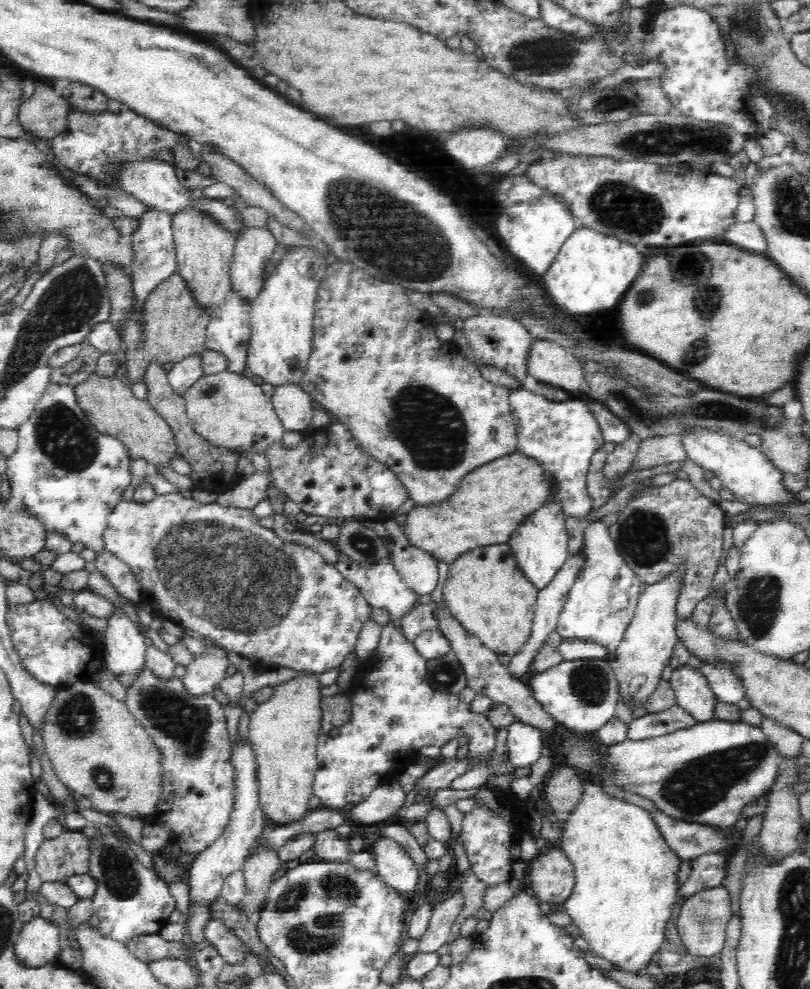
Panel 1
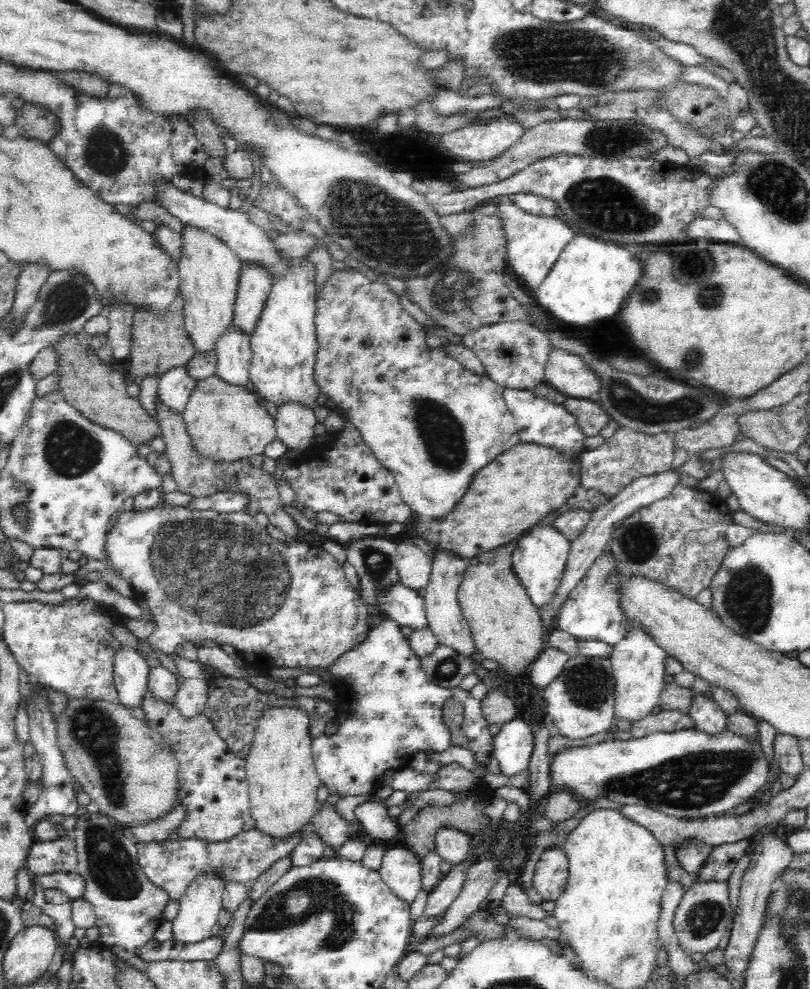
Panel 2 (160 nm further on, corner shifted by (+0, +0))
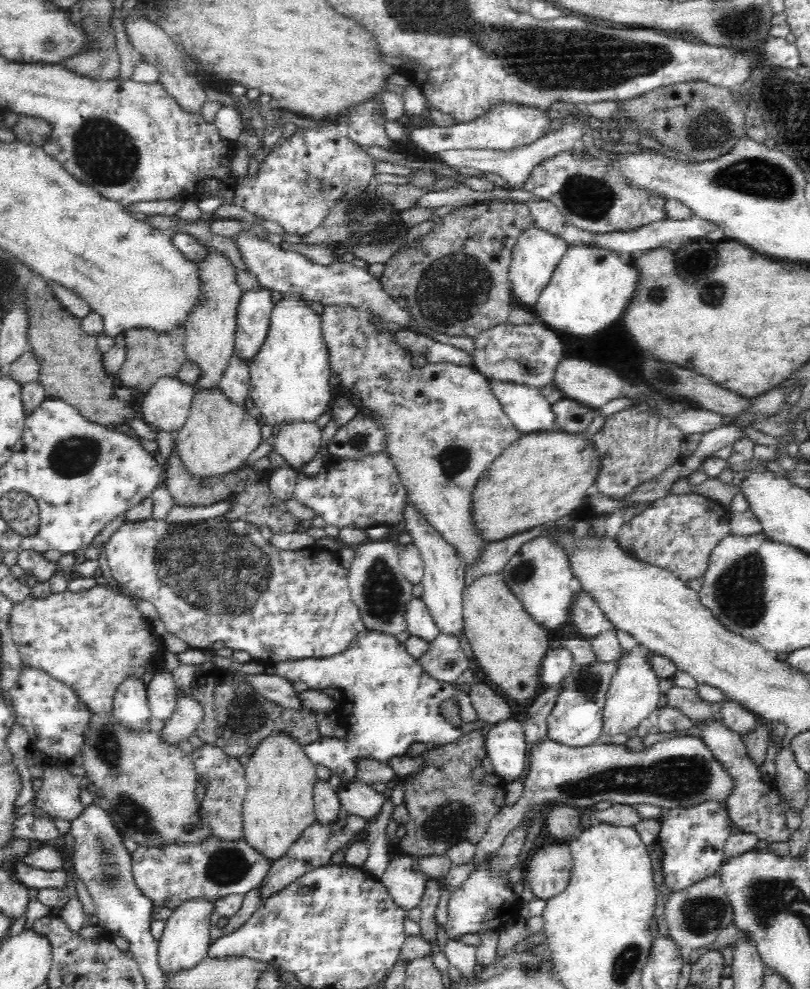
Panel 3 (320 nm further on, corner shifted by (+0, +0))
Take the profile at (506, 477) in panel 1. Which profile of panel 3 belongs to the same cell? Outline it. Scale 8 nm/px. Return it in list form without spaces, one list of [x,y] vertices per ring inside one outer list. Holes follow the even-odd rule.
[[[534,432],[522,435],[502,451],[480,475],[471,494],[471,528],[485,542],[500,542],[546,523],[570,517],[588,500],[587,489],[595,484],[598,462],[587,434]]]

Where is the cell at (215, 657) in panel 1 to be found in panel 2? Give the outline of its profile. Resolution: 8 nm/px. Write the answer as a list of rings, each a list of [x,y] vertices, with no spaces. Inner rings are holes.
[[[186,678],[179,685],[174,702],[183,716],[192,718],[204,712],[208,696],[209,680],[207,678]]]

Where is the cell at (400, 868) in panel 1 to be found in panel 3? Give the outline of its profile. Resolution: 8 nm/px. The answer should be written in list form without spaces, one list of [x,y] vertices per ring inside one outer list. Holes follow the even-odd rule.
[[[406,854],[394,856],[380,879],[398,906],[406,910],[419,906],[426,874],[422,872],[417,858]]]

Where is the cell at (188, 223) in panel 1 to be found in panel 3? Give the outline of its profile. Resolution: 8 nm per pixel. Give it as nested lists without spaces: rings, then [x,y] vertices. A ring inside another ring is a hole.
[[[208,249],[206,258],[193,264],[198,273],[199,295],[182,325],[187,358],[202,367],[202,376],[193,385],[197,391],[202,387],[218,387],[226,361],[235,353],[237,308],[243,292],[236,282],[239,269],[222,251]]]

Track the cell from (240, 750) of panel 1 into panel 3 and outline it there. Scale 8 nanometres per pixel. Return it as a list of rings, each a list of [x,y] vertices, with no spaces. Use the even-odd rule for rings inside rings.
[[[205,896],[189,898],[173,910],[170,917],[165,920],[162,938],[158,941],[159,966],[163,973],[194,968],[196,964],[208,958],[210,916],[214,911],[214,900]]]

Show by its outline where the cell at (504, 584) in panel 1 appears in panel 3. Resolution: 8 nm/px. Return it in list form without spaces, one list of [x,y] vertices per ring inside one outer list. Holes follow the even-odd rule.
[[[502,572],[479,576],[464,587],[463,621],[463,633],[471,644],[473,659],[478,661],[491,685],[500,687],[500,691],[518,704],[532,700],[543,691],[539,665],[550,646],[549,629],[532,619],[506,584]]]

